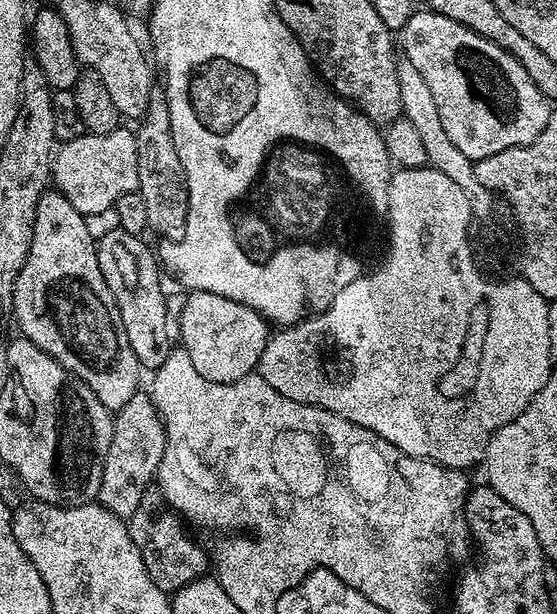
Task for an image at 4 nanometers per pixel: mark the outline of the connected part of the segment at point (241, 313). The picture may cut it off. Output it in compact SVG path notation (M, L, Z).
M188 291L186 293L186 300L184 301L182 307L178 309L177 314L179 314L179 332L177 328L177 336L181 339L181 347L187 351L189 354L189 362L193 362L193 370L197 370L197 374L201 374L201 378L205 378L209 382L221 382L222 384L232 384L237 382L241 378L252 375L258 369L259 359L261 354L265 350L269 339L269 322L261 314L257 314L257 310L253 310L249 306L245 306L241 302L233 302L233 298L221 298L221 294L209 294L208 292L192 292Z

